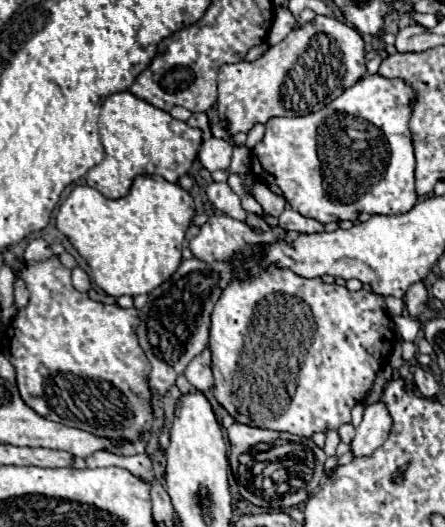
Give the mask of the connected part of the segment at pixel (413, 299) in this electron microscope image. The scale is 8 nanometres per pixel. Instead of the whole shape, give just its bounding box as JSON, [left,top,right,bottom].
[404,280,428,318]

